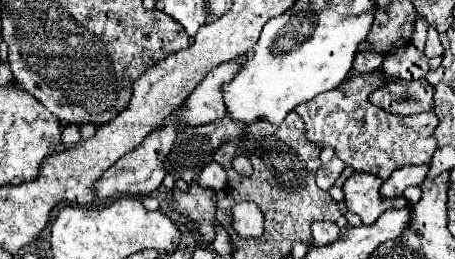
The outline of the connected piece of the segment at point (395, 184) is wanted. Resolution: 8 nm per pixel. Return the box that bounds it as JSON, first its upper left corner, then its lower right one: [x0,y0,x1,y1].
[380,164,428,198]

